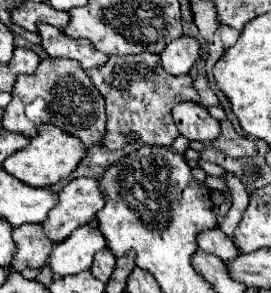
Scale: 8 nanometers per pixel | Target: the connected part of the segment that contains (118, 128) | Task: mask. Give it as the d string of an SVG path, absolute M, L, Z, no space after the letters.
M154 53L122 57L110 55L104 67L86 71L86 75L106 101L108 123L102 145L108 149L122 149L128 143L130 133L136 133L138 141L146 145L172 145L172 141L180 135L170 115L172 107L180 101L198 101L198 91L192 85L192 77L168 75L160 65L160 57Z

